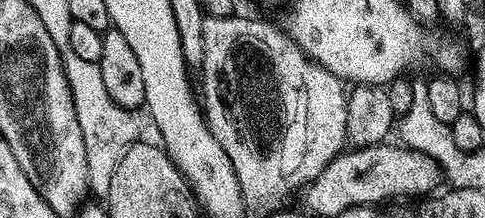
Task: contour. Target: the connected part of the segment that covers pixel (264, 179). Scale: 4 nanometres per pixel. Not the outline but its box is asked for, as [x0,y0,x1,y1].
[201,17,348,202]

